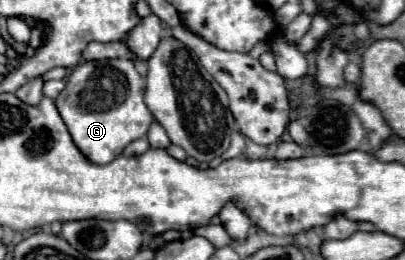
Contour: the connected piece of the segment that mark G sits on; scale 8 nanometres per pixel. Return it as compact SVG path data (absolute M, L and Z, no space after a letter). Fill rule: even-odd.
M131 58L83 62L69 76L65 90L55 98L55 106L81 154L93 164L109 164L123 148L143 138L153 122L145 106L145 80L135 70Z

